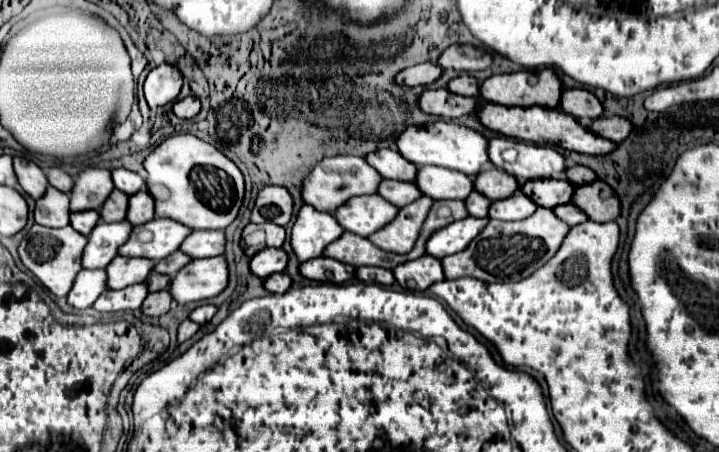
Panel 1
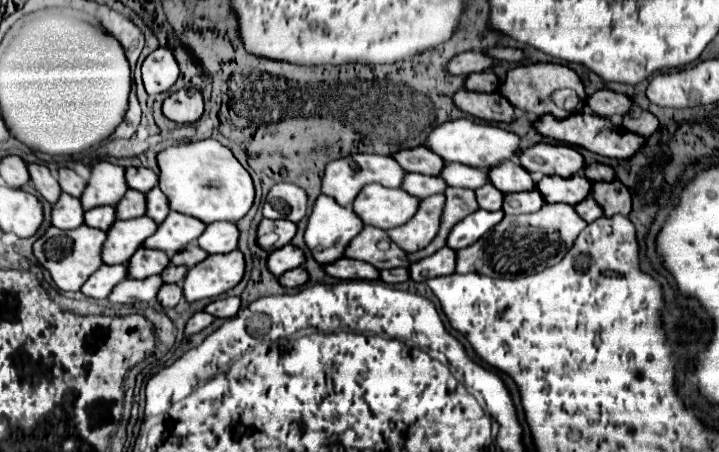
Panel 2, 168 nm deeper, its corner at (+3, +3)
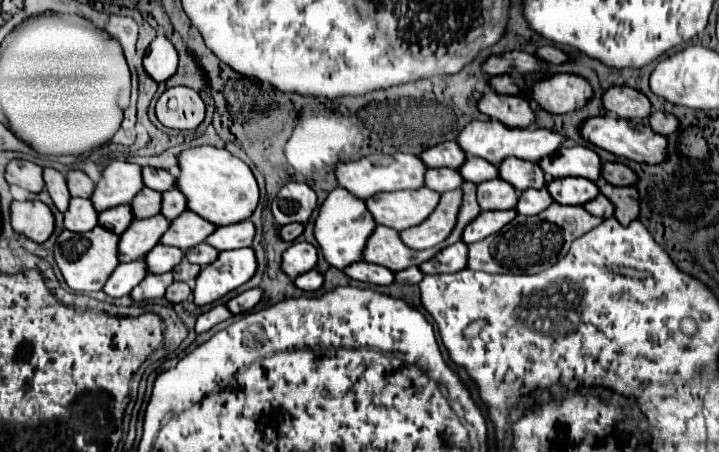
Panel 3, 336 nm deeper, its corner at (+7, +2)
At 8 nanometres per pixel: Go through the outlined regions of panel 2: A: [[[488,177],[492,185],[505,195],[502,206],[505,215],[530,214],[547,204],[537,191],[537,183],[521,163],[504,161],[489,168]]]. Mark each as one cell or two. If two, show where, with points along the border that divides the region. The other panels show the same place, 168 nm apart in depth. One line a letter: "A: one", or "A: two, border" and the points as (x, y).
A: two, border (536, 188), (510, 191), (505, 195)

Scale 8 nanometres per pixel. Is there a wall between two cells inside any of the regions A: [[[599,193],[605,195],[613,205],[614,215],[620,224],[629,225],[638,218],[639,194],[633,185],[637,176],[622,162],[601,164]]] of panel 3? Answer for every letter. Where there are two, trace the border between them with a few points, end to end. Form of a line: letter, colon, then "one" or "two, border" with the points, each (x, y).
A: two, border (602, 182), (606, 181), (615, 185), (632, 186)

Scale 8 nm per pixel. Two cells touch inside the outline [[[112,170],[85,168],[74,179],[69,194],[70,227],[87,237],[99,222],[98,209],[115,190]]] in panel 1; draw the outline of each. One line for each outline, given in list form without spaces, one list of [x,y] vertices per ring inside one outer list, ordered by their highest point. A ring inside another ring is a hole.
[[[85,168],[81,171],[68,193],[70,212],[98,211],[111,191],[116,188],[111,173],[112,170],[104,168]]]
[[[95,210],[70,212],[70,227],[85,237],[94,230],[99,220],[99,213]]]

